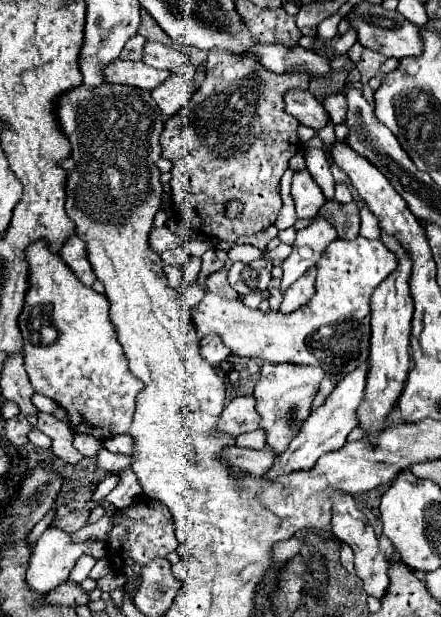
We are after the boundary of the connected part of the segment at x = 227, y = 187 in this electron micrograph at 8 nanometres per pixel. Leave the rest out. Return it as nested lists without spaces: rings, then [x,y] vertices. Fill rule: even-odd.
[[[211,50],[205,68],[207,78],[201,88],[191,96],[185,108],[165,122],[161,134],[161,156],[173,162],[169,182],[171,196],[179,210],[187,212],[191,226],[207,236],[233,242],[241,236],[257,234],[277,220],[283,206],[279,196],[279,180],[289,168],[289,160],[301,148],[301,140],[297,136],[299,120],[285,114],[283,94],[289,88],[309,88],[311,76],[307,72],[275,74],[261,66],[253,54],[233,54],[231,50]],[[233,198],[239,198],[245,204],[241,218],[235,220],[227,218],[223,210],[223,206]]]

